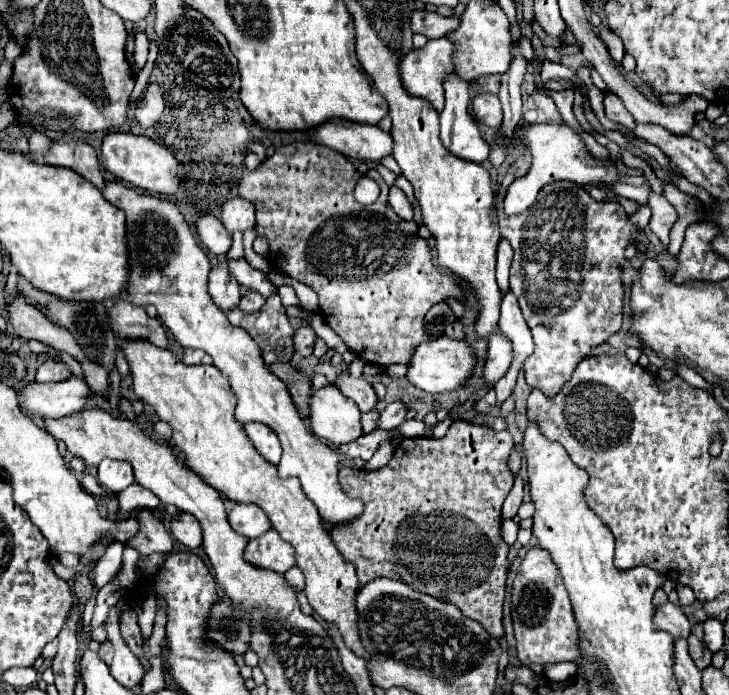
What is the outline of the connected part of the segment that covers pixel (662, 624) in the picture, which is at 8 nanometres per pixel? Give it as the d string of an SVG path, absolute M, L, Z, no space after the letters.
M661 604L659 608L655 608L655 616L653 616L655 626L659 626L661 630L669 632L673 638L687 638L689 636L689 618L687 614L673 604Z

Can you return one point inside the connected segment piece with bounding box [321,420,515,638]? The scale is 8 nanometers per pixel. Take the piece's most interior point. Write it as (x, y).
(432, 515)

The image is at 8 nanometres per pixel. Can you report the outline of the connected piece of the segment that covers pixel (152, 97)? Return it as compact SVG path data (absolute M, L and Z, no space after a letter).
M151 84L145 90L145 94L137 100L135 120L139 122L141 128L153 128L159 122L163 108L165 108L165 100L161 94L161 88L157 84Z

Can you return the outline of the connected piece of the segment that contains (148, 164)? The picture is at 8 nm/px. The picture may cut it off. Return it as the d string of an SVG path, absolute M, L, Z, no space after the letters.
M109 132L101 144L101 164L123 182L135 188L155 192L155 194L175 194L181 180L181 166L175 156L155 140L147 136L135 136L125 132Z

